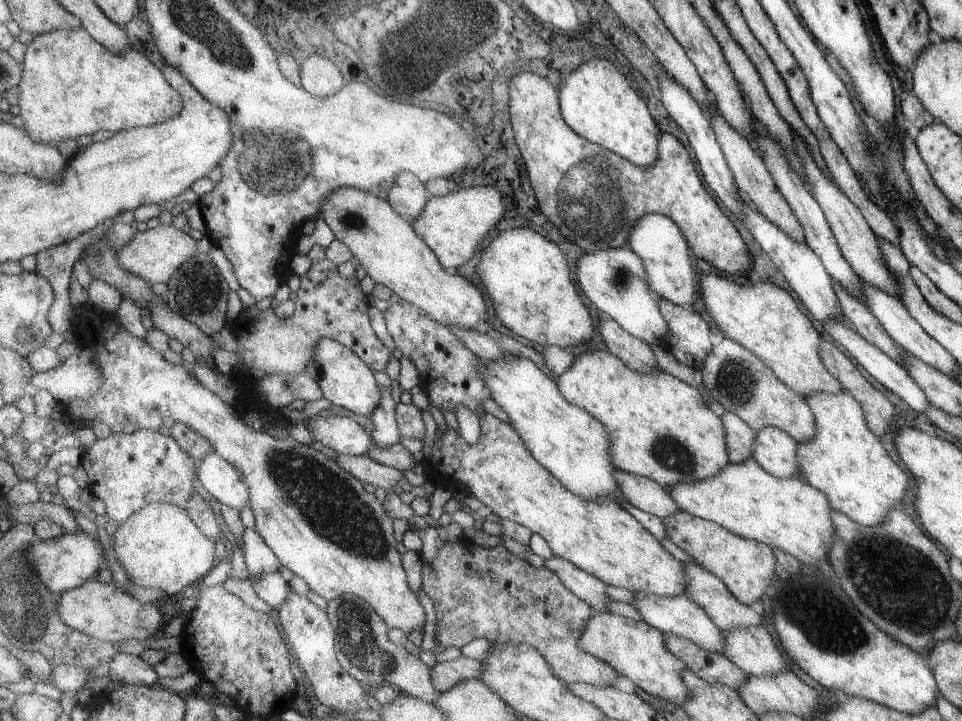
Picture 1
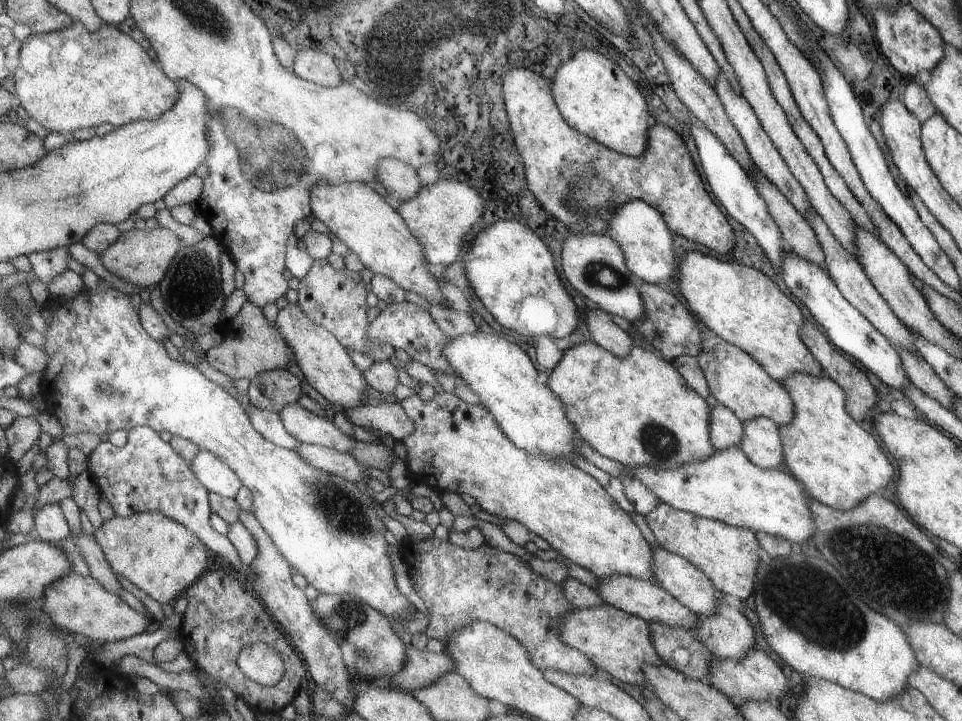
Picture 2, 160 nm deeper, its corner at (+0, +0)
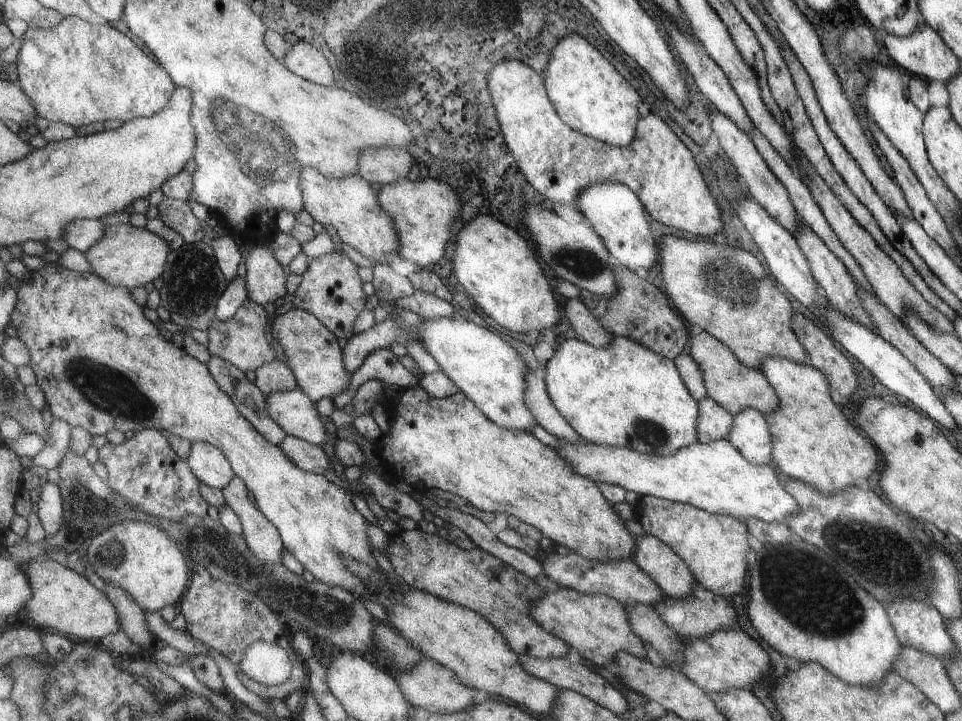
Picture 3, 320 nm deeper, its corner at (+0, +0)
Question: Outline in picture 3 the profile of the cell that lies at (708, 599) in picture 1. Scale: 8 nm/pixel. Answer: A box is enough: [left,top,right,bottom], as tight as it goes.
[630,535,694,597]

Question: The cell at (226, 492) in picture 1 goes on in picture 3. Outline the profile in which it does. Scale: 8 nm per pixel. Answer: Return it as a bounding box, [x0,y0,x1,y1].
[188,442,236,488]

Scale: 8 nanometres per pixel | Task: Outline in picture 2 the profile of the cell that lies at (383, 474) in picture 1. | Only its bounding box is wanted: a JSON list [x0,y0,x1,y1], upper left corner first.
[296,443,367,483]

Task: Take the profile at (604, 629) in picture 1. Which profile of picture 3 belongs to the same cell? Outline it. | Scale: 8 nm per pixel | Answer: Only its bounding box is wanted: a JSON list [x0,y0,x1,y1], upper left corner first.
[528,587,646,669]

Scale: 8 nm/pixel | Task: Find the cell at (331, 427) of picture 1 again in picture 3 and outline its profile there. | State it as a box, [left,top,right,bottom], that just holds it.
[266,388,327,445]

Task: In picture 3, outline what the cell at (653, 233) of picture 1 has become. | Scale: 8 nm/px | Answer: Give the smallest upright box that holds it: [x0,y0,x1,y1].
[577,183,657,272]

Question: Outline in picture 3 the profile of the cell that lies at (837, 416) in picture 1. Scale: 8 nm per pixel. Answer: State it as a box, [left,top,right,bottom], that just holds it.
[760,356,875,493]

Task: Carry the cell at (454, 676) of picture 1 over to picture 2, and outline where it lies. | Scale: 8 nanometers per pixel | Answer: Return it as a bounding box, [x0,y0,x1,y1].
[387,643,453,692]

